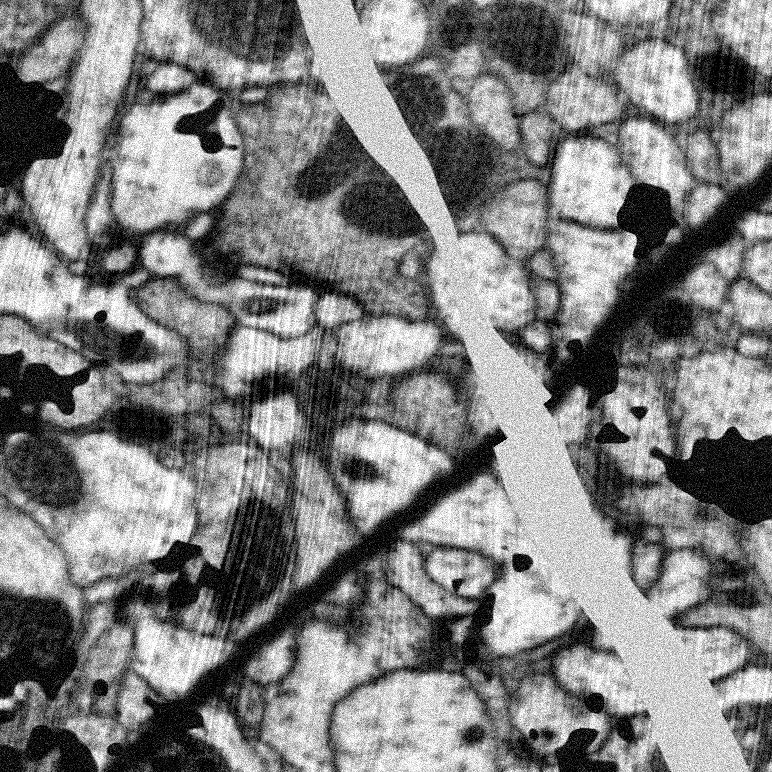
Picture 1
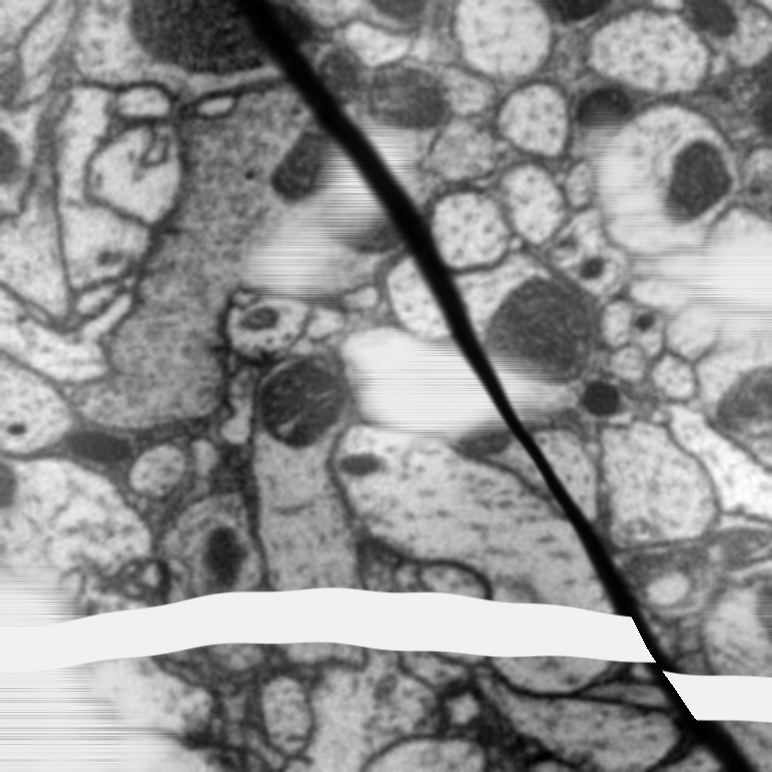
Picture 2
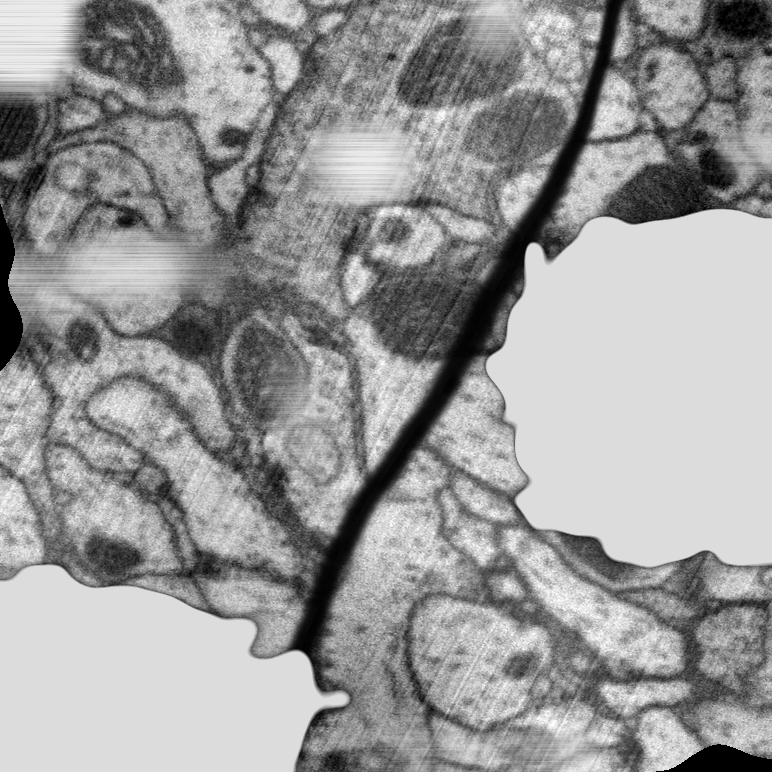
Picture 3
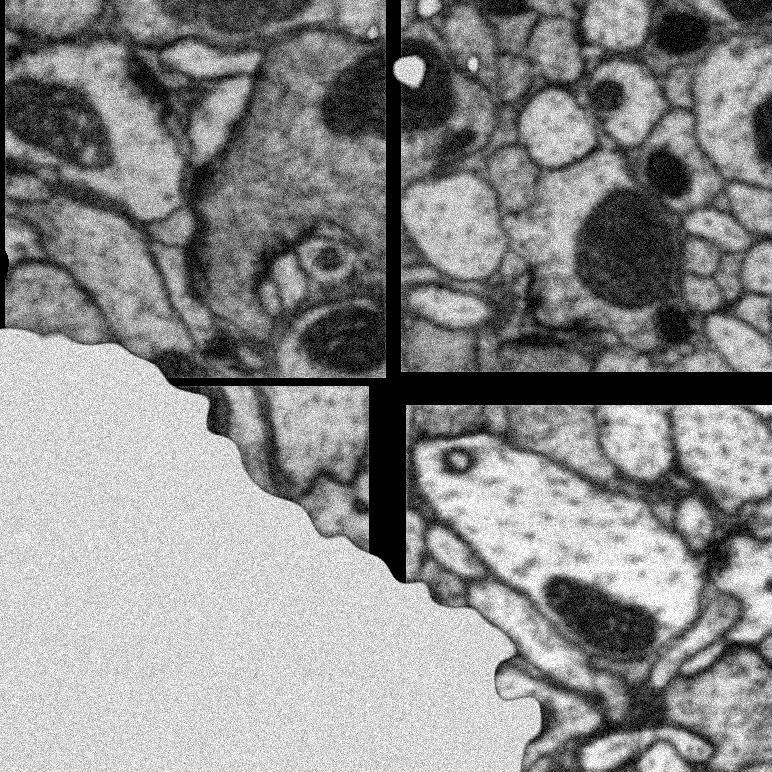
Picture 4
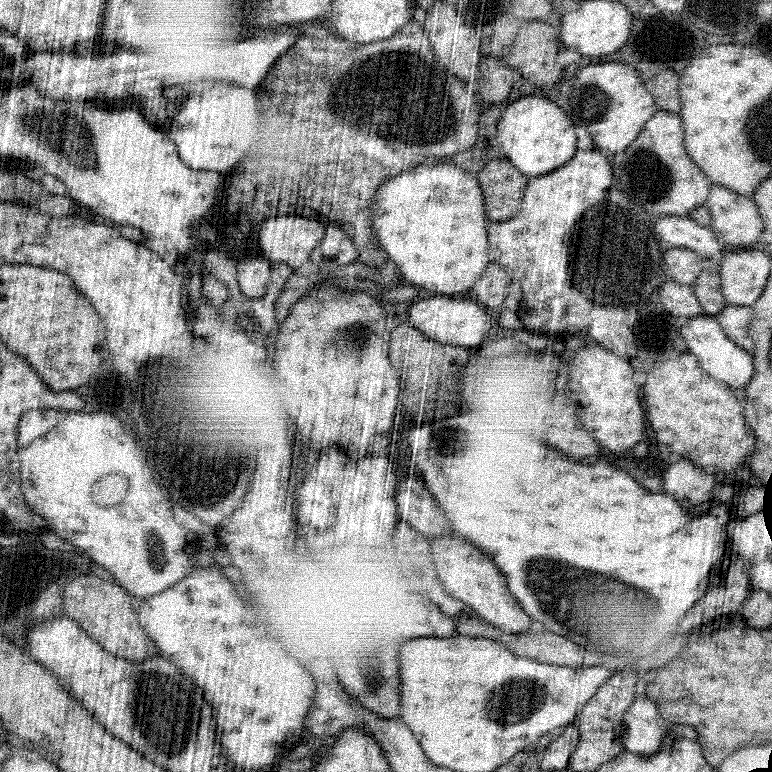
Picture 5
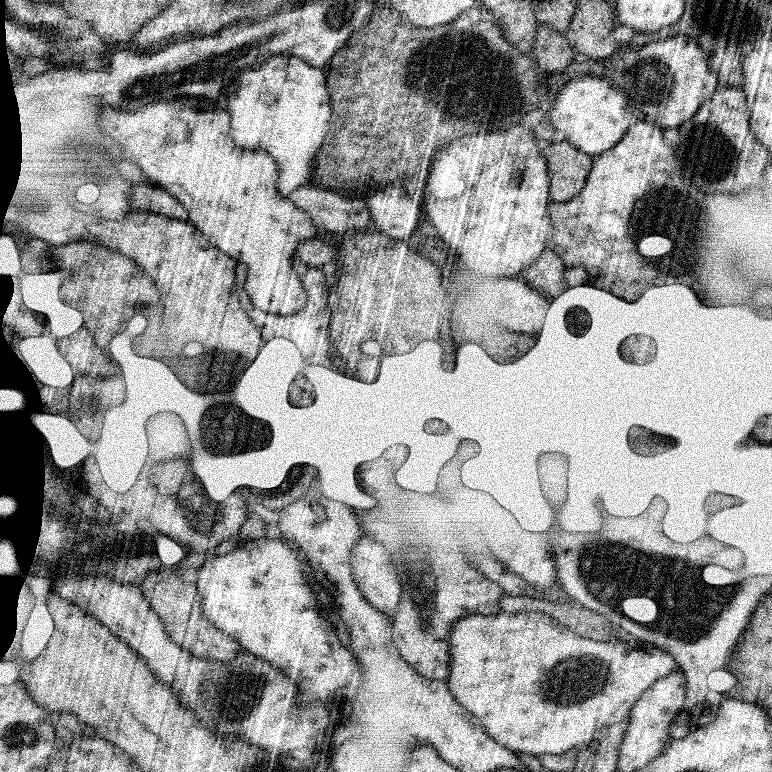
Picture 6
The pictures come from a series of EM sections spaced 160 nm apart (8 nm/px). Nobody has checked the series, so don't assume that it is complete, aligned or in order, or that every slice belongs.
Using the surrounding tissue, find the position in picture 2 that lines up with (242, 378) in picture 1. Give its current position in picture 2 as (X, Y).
(214, 397)

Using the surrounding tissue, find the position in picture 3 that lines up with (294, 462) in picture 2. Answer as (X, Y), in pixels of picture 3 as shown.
(407, 388)

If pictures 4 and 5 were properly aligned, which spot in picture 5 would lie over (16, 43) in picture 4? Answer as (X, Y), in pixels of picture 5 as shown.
(12, 51)

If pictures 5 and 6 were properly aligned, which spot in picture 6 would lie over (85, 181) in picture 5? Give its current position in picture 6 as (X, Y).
(145, 164)

